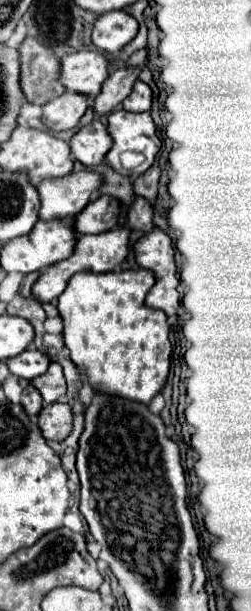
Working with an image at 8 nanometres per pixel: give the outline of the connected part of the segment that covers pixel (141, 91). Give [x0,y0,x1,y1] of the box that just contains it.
[123,81,151,113]

